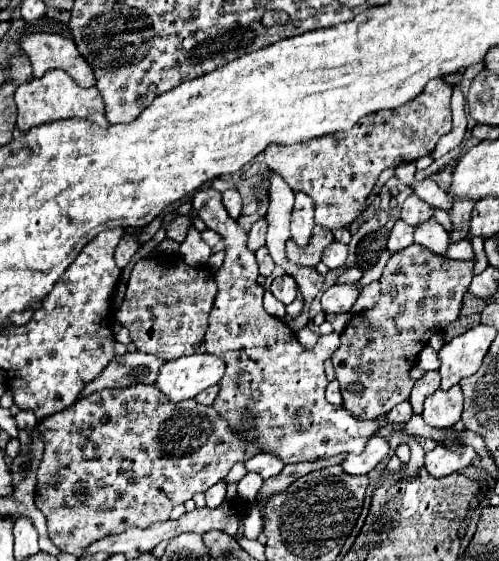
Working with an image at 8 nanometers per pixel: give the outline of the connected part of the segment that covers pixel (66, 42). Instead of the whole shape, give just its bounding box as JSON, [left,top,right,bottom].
[17,31,95,87]

